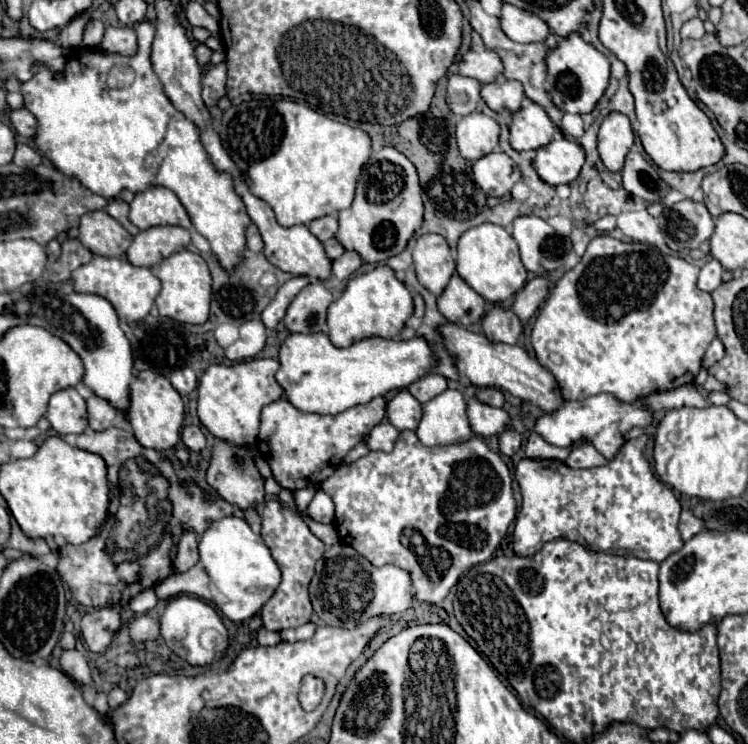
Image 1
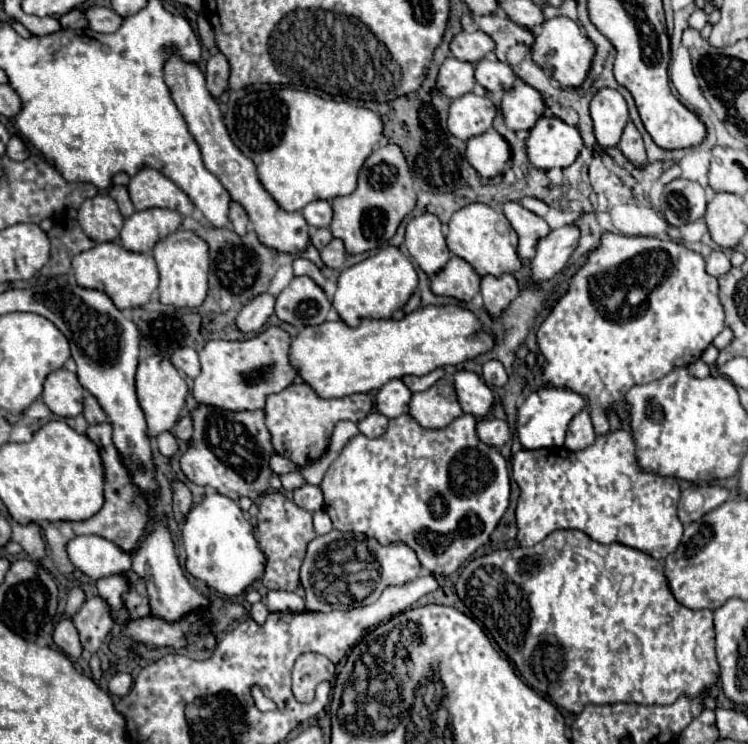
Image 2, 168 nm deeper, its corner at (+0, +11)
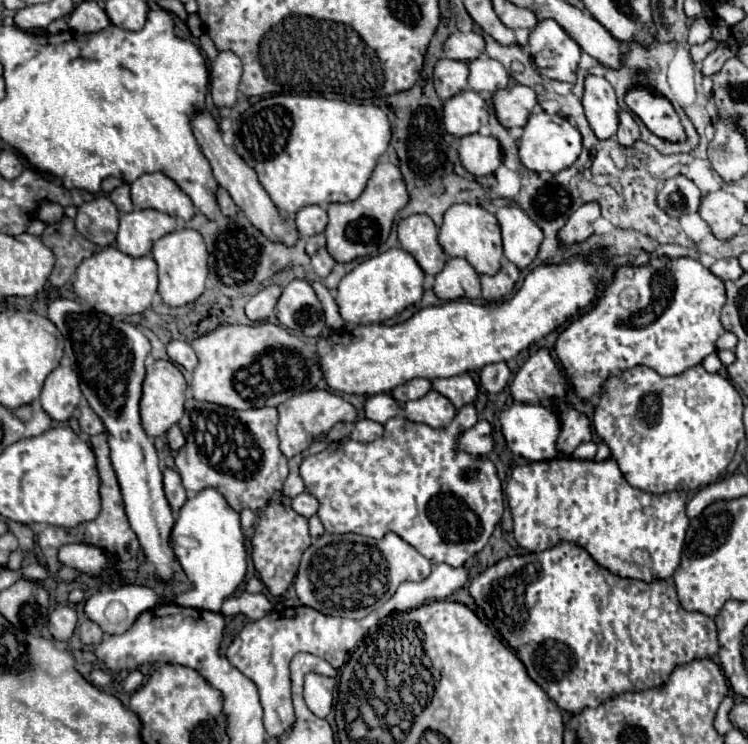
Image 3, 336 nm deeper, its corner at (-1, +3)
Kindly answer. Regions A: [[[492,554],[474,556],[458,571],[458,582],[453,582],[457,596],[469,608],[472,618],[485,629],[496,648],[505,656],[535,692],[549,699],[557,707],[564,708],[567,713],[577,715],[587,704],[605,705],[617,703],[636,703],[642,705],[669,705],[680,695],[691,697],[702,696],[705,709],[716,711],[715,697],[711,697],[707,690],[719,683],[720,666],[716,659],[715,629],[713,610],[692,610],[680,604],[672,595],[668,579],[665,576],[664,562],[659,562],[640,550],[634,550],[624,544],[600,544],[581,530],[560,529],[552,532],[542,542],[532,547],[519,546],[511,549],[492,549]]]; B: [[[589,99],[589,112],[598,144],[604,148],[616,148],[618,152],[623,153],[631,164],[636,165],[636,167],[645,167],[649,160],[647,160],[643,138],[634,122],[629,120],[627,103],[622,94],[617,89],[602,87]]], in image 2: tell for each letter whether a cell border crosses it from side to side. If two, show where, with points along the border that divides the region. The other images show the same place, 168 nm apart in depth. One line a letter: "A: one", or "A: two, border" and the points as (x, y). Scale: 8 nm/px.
A: one
B: two, border (629, 120), (621, 132), (616, 147)

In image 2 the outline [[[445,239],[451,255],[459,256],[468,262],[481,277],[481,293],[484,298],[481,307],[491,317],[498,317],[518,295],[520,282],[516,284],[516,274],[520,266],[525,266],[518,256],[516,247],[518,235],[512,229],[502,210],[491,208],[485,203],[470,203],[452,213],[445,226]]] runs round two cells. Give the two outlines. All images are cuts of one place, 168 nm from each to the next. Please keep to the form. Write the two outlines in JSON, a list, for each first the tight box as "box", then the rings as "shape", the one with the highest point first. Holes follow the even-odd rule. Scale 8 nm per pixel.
[{"box":[445,203,525,277],"shape":[[[470,203],[452,213],[445,230],[448,251],[451,255],[459,256],[468,262],[480,277],[518,274],[516,270],[520,266],[525,266],[525,262],[521,261],[516,251],[518,235],[508,223],[502,210],[491,208],[485,203]]]},{"box":[481,273,520,317],"shape":[[[507,273],[501,276],[481,277],[481,293],[484,298],[481,307],[486,309],[491,317],[498,317],[518,295],[520,282],[516,284],[516,274]]]}]

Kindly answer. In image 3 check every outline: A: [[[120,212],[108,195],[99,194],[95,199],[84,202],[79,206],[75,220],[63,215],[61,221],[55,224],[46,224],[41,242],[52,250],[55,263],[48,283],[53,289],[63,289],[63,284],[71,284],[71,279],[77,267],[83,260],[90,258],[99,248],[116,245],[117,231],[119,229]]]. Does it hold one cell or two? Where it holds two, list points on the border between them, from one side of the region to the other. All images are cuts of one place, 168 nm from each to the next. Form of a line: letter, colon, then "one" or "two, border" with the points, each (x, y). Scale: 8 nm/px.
A: two, border (74, 220), (75, 228), (99, 247)

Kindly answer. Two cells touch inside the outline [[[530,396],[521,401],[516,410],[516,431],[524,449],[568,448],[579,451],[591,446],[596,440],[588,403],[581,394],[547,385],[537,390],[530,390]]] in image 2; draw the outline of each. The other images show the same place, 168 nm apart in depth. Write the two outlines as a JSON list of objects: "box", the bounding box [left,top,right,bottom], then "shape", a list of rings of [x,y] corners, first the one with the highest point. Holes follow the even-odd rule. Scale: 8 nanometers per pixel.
[{"box":[516,385,588,450],"shape":[[[553,385],[530,390],[530,393],[532,394],[528,398],[527,394],[524,396],[516,410],[516,431],[521,445],[527,450],[563,447],[565,434],[572,418],[582,409],[588,408],[586,399],[577,392]]]},{"box":[563,408,596,451],"shape":[[[585,408],[578,412],[568,425],[563,447],[569,451],[583,450],[591,446],[596,437],[589,409]]]}]

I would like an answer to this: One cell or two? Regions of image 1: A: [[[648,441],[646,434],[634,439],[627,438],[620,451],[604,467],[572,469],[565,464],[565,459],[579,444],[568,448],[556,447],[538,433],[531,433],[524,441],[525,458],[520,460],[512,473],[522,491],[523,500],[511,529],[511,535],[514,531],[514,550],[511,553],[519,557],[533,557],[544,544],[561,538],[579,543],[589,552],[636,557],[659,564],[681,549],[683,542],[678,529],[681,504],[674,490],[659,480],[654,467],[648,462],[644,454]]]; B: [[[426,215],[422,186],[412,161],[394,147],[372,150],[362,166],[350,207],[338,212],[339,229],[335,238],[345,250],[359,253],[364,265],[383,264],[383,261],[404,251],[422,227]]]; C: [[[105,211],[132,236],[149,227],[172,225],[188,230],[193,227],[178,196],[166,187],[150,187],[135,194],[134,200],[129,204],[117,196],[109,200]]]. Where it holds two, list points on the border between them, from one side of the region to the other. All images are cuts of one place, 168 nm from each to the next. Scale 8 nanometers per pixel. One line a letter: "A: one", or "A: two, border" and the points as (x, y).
A: two, border (525, 458), (554, 458), (564, 462)
B: one
C: two, border (129, 204), (128, 219), (139, 230)

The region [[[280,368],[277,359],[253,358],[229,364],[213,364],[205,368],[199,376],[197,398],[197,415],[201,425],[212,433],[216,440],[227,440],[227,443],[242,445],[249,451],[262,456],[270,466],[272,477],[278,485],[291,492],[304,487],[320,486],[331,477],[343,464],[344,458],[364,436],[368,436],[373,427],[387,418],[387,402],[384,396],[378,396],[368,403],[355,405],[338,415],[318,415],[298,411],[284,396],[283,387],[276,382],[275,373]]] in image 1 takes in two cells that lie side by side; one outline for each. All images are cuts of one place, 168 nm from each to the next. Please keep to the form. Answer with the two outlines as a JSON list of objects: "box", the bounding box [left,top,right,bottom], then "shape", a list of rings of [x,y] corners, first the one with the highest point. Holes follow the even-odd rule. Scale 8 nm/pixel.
[{"box":[195,358,284,453],"shape":[[[253,358],[229,364],[213,364],[205,368],[199,376],[195,393],[201,425],[216,440],[227,440],[227,443],[242,445],[256,453],[262,409],[284,395],[283,387],[275,379],[279,368],[280,362],[273,358]]]},{"box":[256,395,387,492],"shape":[[[283,395],[262,409],[256,453],[266,460],[280,487],[293,492],[320,486],[343,464],[347,453],[387,418],[386,407],[384,396],[378,396],[338,415],[318,415],[298,411]]]}]

